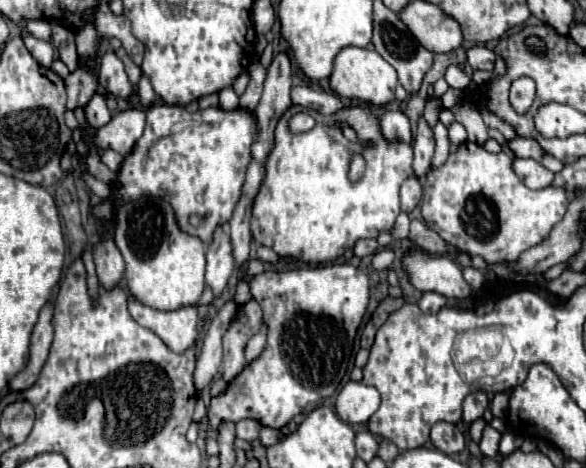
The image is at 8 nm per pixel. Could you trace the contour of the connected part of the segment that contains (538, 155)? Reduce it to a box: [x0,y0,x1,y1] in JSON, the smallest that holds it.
[506,136,543,162]

